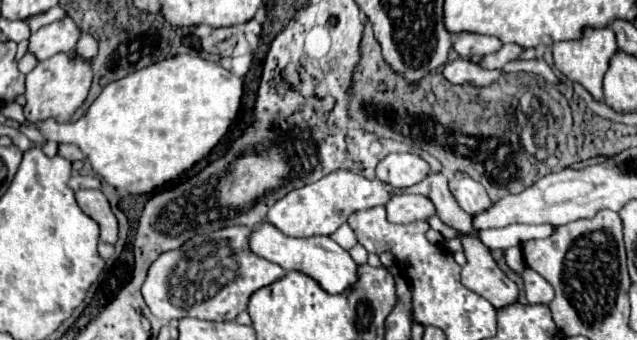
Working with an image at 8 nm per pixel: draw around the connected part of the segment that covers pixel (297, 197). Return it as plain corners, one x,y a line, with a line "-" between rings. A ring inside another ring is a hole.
334,171
312,185
304,185
300,189
290,191
282,199
278,199
266,213
266,221
276,225
288,237
318,237
332,235
354,211
370,209
376,205
384,205
390,199
388,191
380,181
368,181
362,175
350,171

